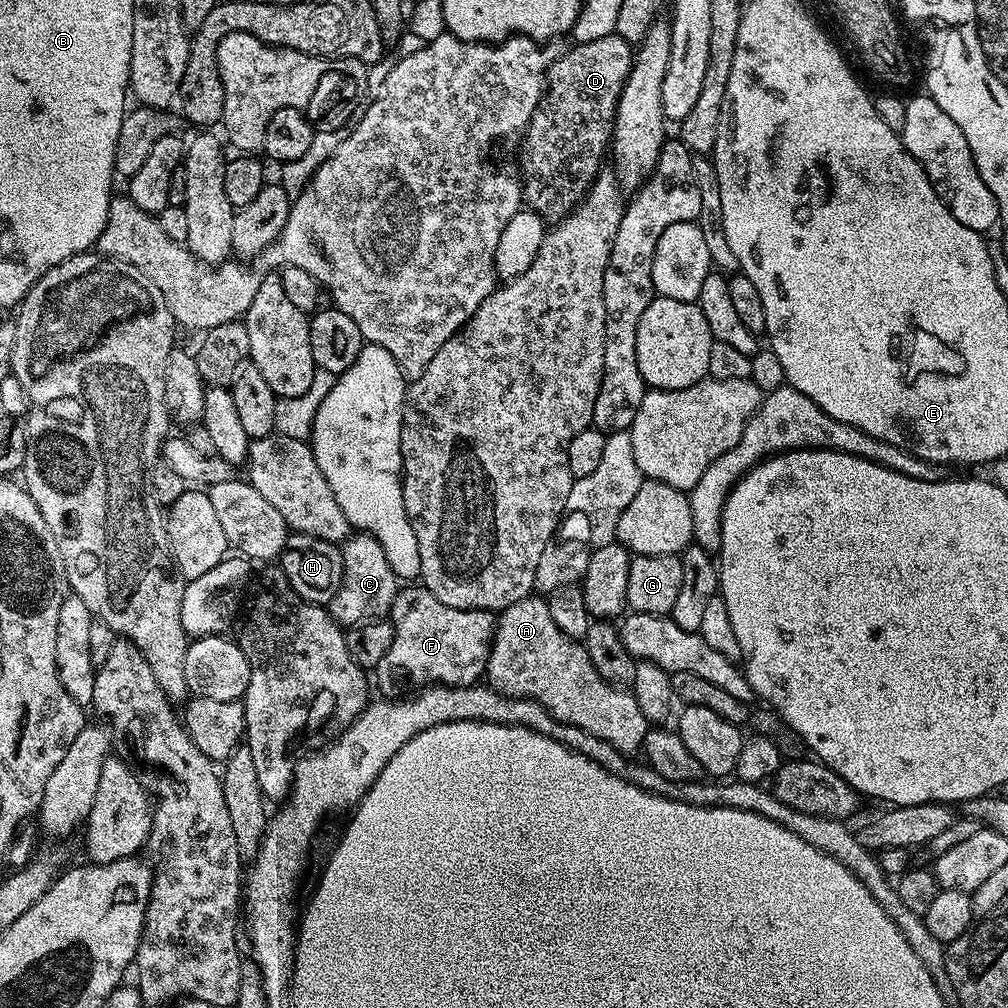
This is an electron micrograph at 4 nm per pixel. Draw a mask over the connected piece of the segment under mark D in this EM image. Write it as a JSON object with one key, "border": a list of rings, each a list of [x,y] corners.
{"border":[[[615,34],[571,47],[549,66],[544,96],[519,141],[523,203],[545,218],[571,212],[602,171],[600,163],[610,152],[620,95],[634,63],[633,45]]]}

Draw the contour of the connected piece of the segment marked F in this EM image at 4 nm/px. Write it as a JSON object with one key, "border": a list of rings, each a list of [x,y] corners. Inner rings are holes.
{"border":[[[428,586],[404,587],[397,591],[390,613],[394,642],[390,642],[390,650],[375,661],[375,687],[377,684],[385,697],[404,698],[434,684],[457,688],[477,683],[488,671],[497,617],[480,608],[467,612],[456,608],[455,603],[443,604]]]}

